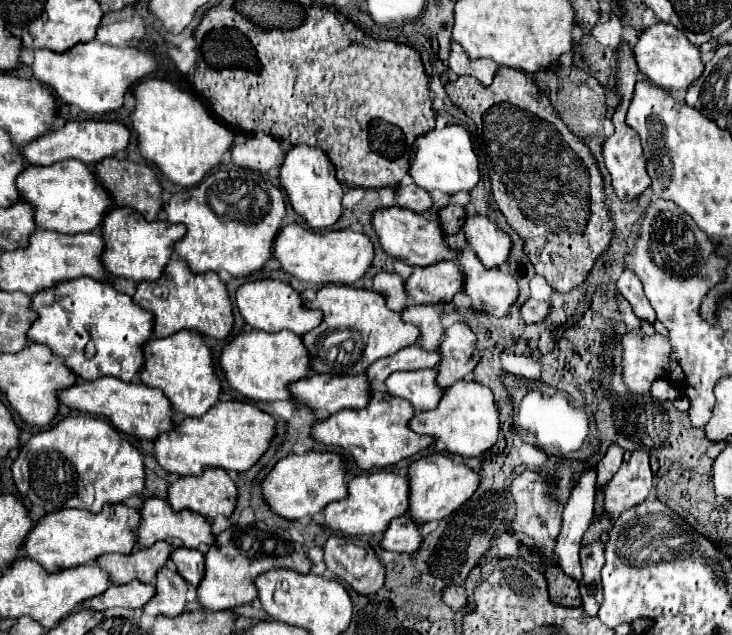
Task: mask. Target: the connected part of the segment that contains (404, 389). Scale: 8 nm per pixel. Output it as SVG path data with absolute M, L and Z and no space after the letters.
M436 368L394 372L392 376L386 378L386 388L390 394L412 402L416 412L434 410L442 400L442 392L444 392L436 384Z

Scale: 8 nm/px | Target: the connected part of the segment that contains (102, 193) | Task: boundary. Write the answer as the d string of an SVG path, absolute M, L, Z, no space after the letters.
M64 160L52 166L26 166L18 176L18 190L22 198L34 206L36 226L62 234L98 230L102 216L106 216L106 208L114 206L114 200L100 184L94 170L78 160Z

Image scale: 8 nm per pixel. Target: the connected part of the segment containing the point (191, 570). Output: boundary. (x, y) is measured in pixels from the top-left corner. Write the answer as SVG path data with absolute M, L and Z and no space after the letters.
M176 548L172 552L172 562L176 564L182 578L188 580L188 584L192 584L194 588L200 584L204 572L204 554L200 550Z

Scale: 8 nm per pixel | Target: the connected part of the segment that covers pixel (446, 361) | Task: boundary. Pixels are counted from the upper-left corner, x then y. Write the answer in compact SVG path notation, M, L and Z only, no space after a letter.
M456 322L446 330L438 352L442 354L438 364L438 384L442 388L450 388L454 382L462 380L480 362L476 334L464 322Z

